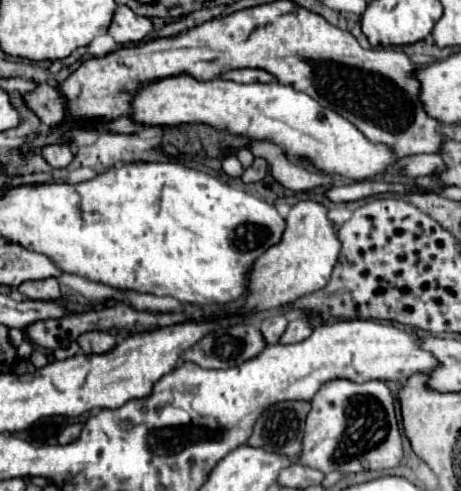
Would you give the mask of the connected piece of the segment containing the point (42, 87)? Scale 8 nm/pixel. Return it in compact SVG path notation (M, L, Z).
M39 84L35 90L27 92L25 102L49 128L61 128L67 122L67 100L49 84Z

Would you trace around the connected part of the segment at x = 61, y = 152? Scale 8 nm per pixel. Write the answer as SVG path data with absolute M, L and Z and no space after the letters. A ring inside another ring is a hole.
M47 144L41 148L41 154L53 168L65 168L73 160L67 144Z

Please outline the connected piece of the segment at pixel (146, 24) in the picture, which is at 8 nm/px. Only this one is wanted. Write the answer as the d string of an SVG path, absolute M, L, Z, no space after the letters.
M117 6L111 26L107 28L107 32L113 36L115 42L119 44L127 44L127 42L139 42L143 40L149 32L153 30L151 20L133 14L133 10L129 10L127 6Z

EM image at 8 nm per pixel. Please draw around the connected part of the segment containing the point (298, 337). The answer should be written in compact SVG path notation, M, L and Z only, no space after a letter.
M303 314L303 316L299 316L297 320L289 322L289 326L287 326L285 334L281 336L281 342L283 342L283 344L295 344L295 342L301 342L301 340L309 338L309 336L311 336L311 332L313 332L313 328L309 326L307 316Z

